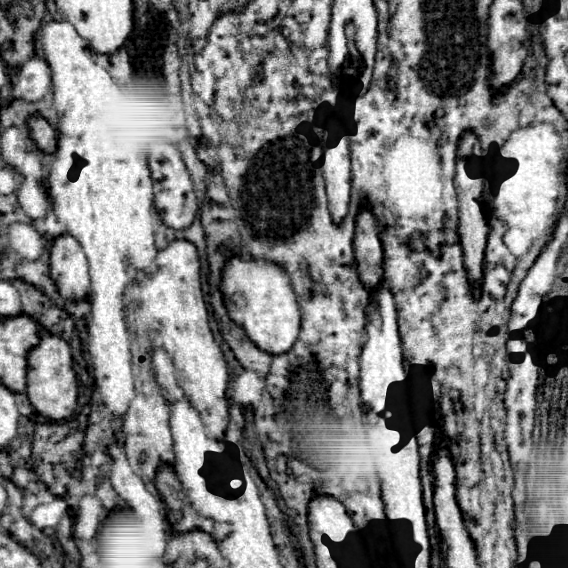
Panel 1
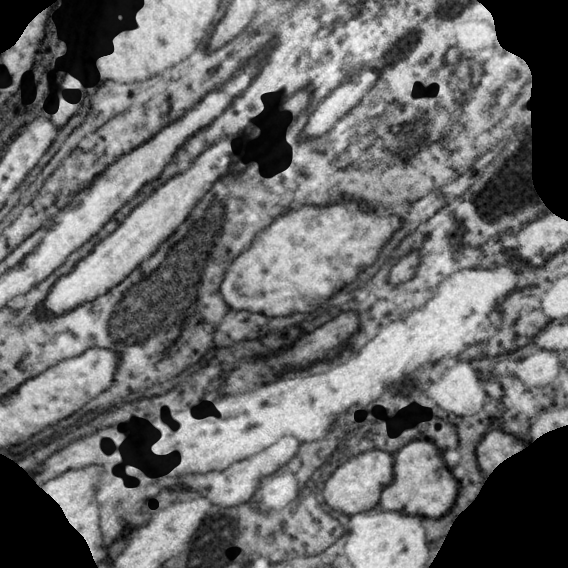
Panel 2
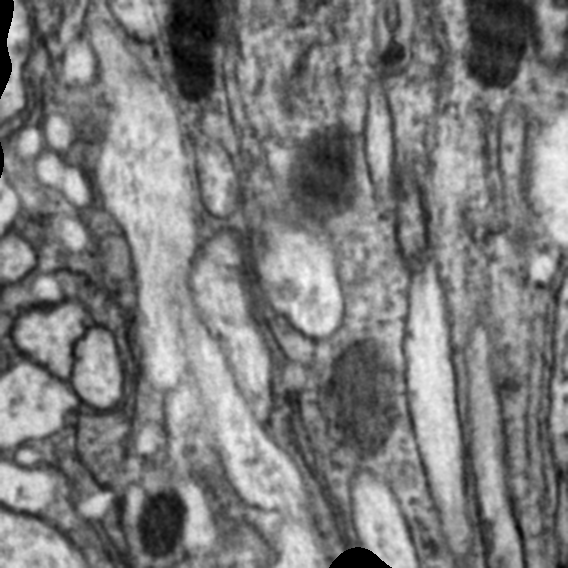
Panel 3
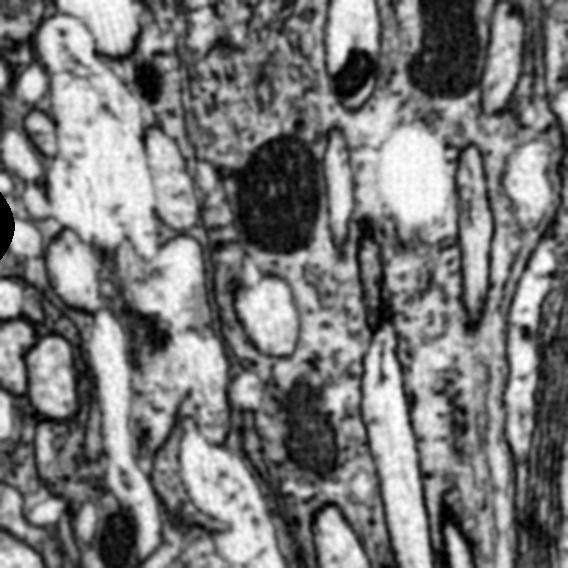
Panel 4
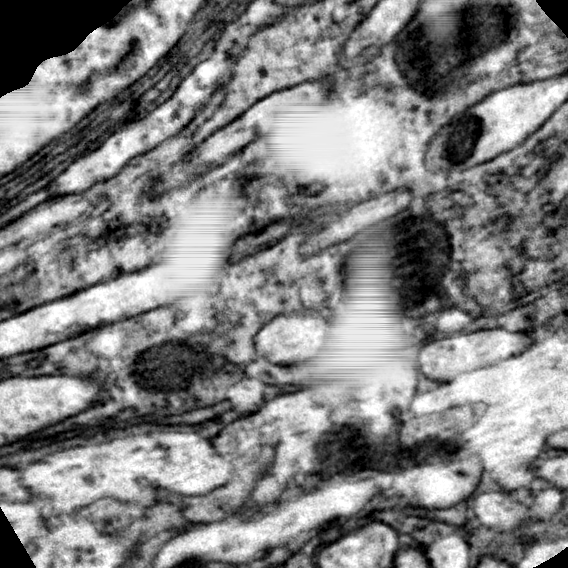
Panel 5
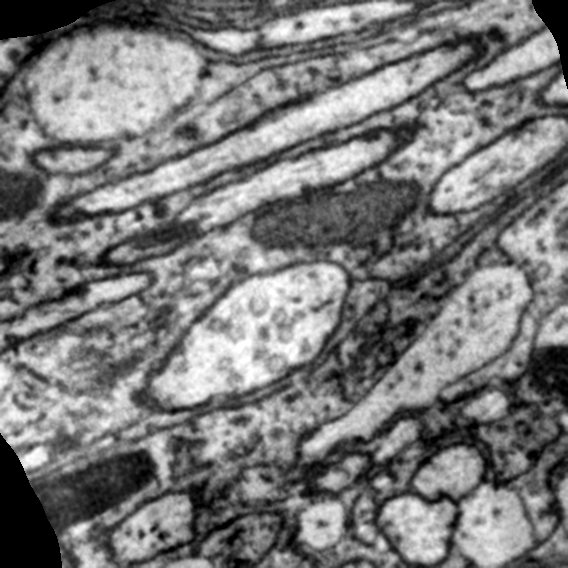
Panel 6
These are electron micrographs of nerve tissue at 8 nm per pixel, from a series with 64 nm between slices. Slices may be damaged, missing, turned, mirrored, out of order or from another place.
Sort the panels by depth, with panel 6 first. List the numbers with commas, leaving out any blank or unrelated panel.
6, 2, 3, 1, 4, 5

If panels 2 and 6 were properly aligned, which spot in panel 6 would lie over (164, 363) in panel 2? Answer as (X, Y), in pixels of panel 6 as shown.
(428, 246)

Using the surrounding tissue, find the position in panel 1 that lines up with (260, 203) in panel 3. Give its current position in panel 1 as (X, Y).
(215, 214)

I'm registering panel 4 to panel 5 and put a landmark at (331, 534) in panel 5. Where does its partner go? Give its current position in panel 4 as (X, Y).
(83, 390)

